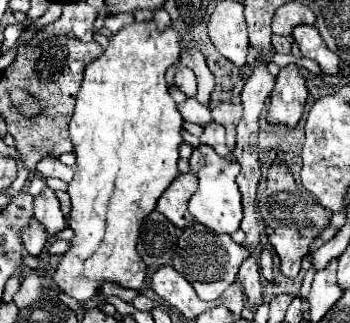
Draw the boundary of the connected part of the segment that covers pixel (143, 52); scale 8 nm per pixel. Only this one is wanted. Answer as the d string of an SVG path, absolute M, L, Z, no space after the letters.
M133 21L133 25L113 33L103 55L85 69L75 113L69 123L69 133L77 155L77 171L67 191L73 205L67 225L75 231L75 237L71 239L71 249L63 255L53 273L55 283L77 301L91 299L101 289L103 281L111 281L127 289L141 289L145 279L145 263L135 249L139 225L155 209L157 199L179 175L177 159L179 145L183 143L183 117L169 95L165 71L179 61L181 51L183 41L173 27L157 31L157 25L153 23L141 25Z

